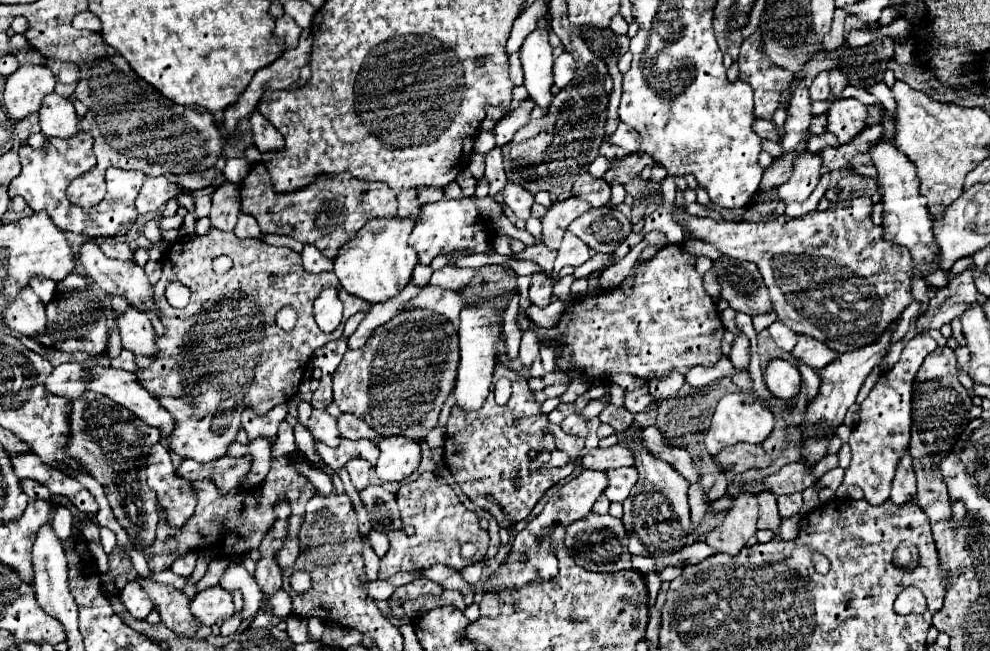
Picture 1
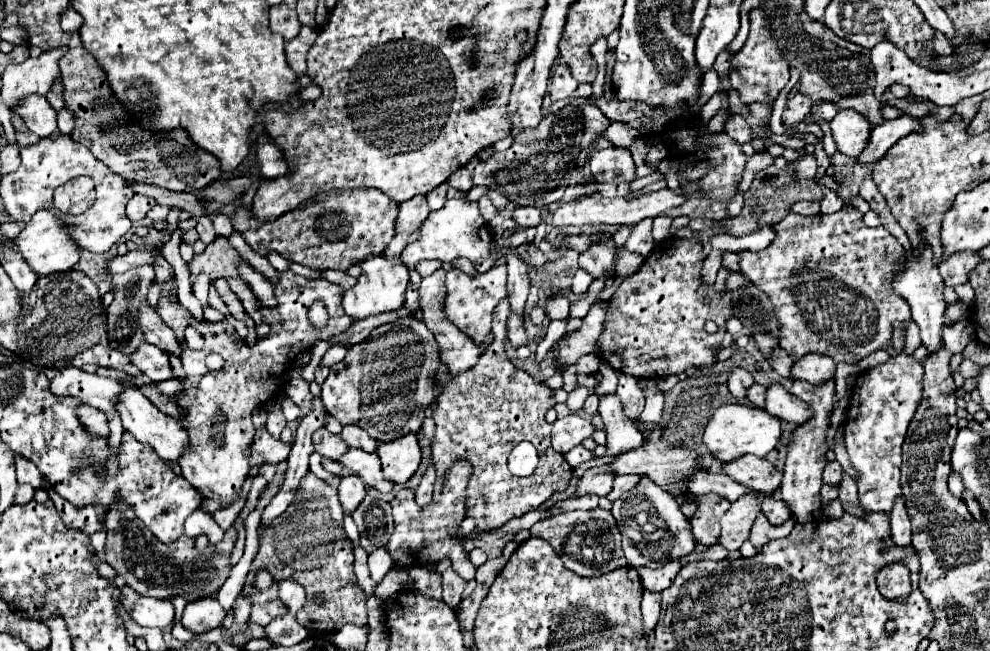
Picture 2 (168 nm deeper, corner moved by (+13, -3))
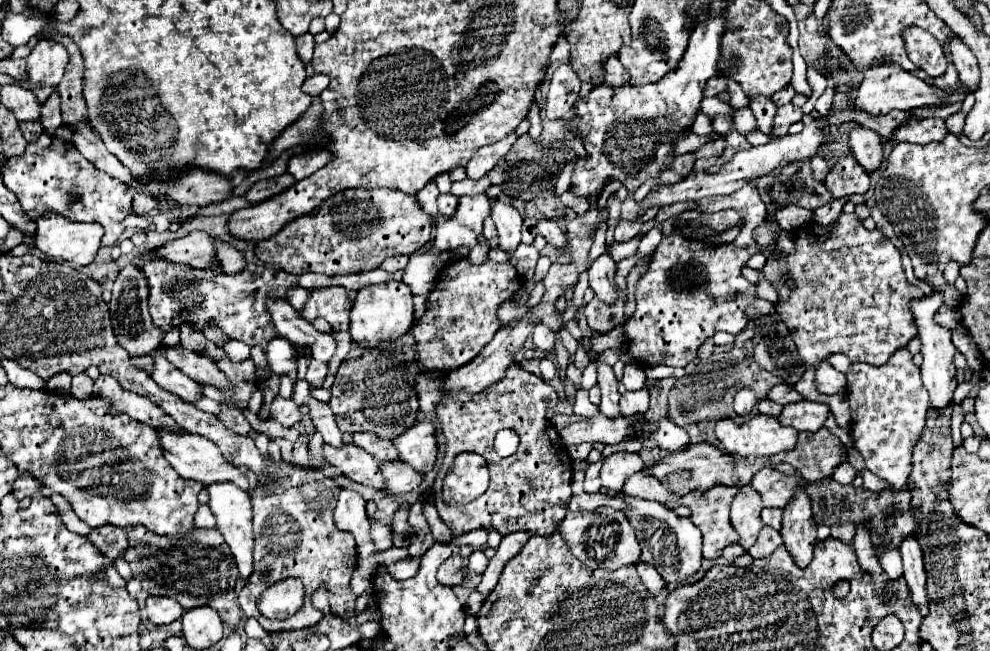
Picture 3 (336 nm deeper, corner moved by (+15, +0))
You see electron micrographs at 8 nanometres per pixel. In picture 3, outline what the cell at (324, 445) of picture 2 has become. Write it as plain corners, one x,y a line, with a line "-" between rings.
325,443
323,457
327,463
337,467
349,479
363,483
363,485
369,485
373,489
383,487
381,473
377,471
377,459
373,459
361,447
349,445
349,443
343,443
341,447
333,447
333,445

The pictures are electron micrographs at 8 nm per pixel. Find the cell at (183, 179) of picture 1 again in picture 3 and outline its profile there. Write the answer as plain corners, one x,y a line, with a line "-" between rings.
283,173
279,177
271,177
271,179
263,179
251,185
251,189
243,195
243,199
247,199
249,203
259,203
265,201
281,191
285,191
285,187
291,187
295,183
295,179
289,173

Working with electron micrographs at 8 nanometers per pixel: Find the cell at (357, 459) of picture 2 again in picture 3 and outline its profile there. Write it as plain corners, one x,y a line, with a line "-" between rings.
379,461
379,471
385,479
385,487
381,489
383,495
407,493
423,481
423,475
417,475
411,467
403,467
401,461

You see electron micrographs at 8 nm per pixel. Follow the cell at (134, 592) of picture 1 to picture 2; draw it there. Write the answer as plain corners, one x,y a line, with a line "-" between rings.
141,598
135,604
131,618
139,626
165,628
173,622
173,604
169,600
159,600
159,598

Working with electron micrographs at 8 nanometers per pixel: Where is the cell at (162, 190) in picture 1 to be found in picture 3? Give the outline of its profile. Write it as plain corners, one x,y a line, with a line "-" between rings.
135,193
133,197
133,211
139,215
147,215
151,209
157,207
157,199
149,193

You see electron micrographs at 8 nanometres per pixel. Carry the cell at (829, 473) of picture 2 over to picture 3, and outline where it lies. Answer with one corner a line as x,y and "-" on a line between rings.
843,461
837,469
835,469
835,473
833,473
833,479
837,481
837,483
851,483
853,481
853,477
855,477
855,467
851,465
851,463
847,463
847,461

